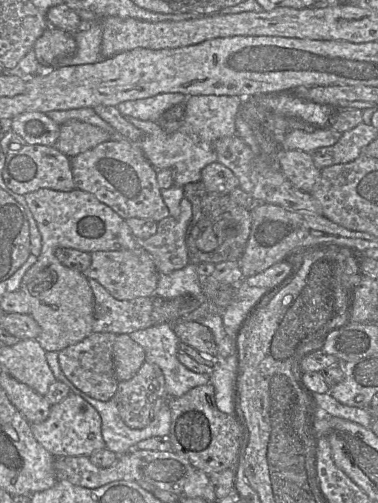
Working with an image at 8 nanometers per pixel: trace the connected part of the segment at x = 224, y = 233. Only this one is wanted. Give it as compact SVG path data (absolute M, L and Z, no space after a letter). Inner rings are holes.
M197 181L188 183L183 188L184 197L189 200L192 207L192 219L188 227L186 246L189 256L189 263L199 265L203 263L218 264L225 261L239 260L242 256L251 231L250 209L243 208L236 204L227 194L218 194L207 191L203 182ZM206 217L213 225L219 245L211 252L203 252L196 247L193 232L198 221Z

